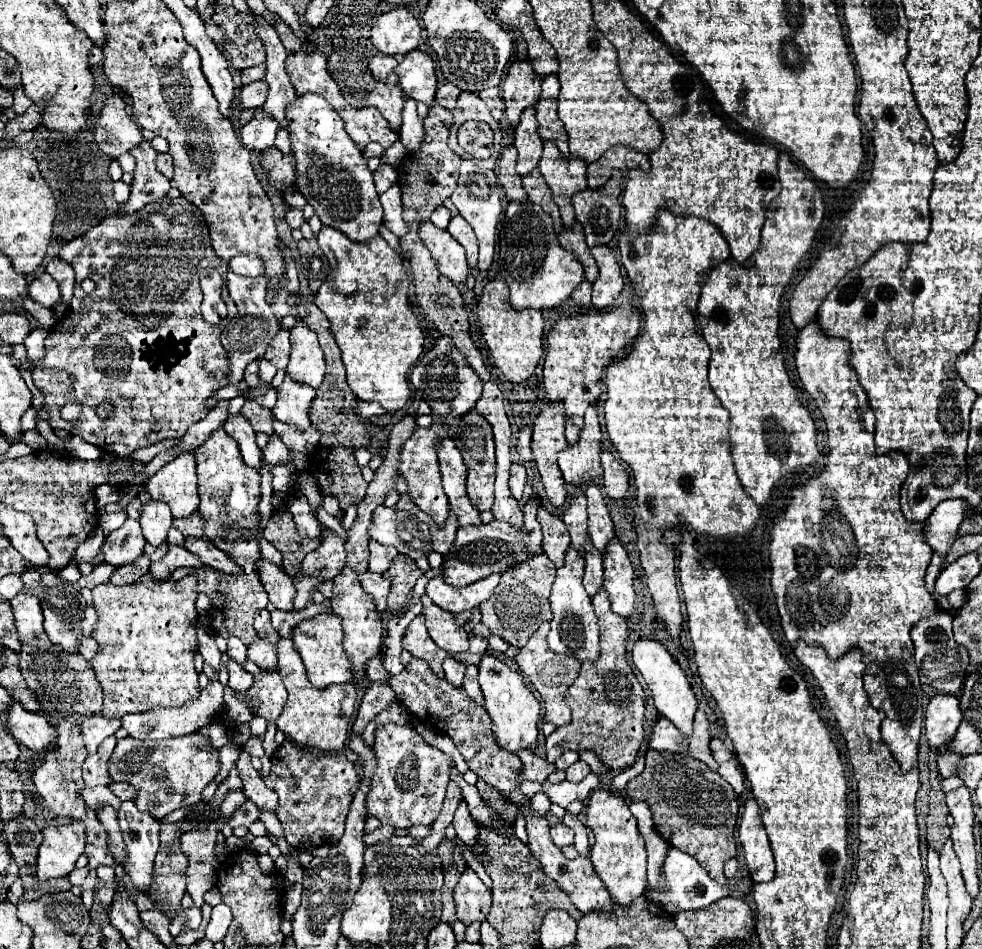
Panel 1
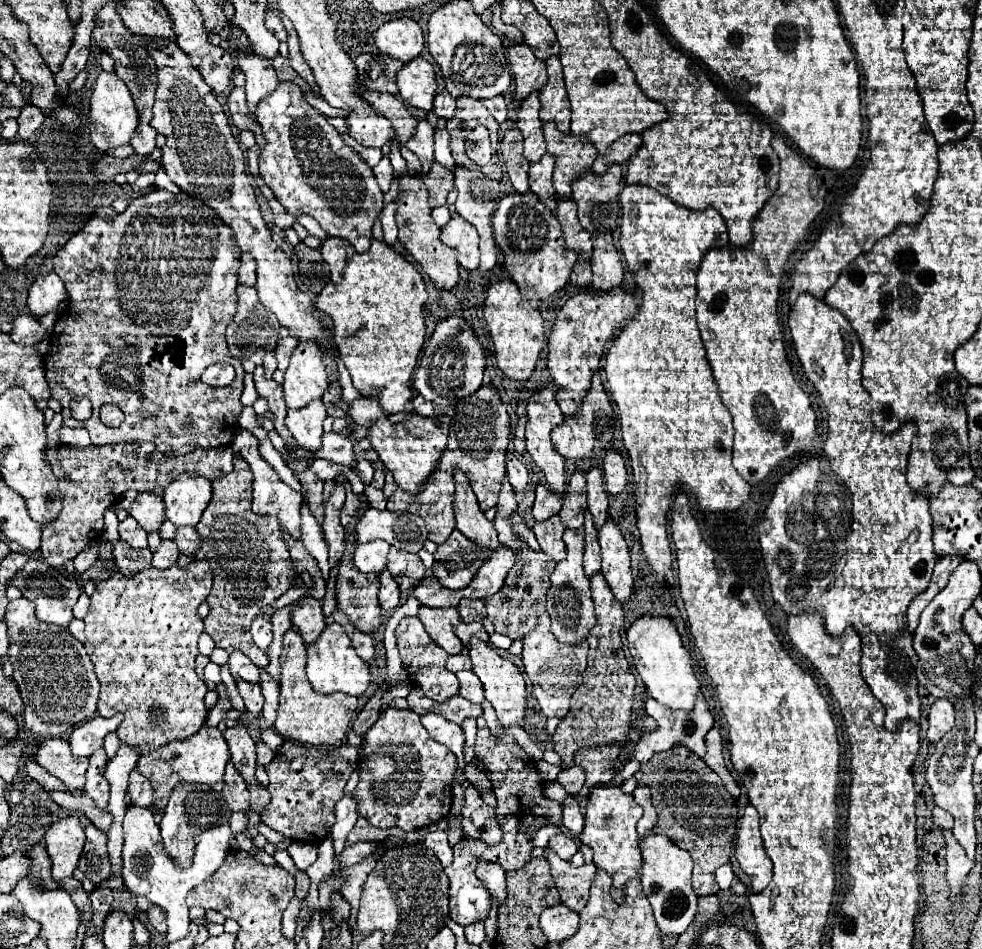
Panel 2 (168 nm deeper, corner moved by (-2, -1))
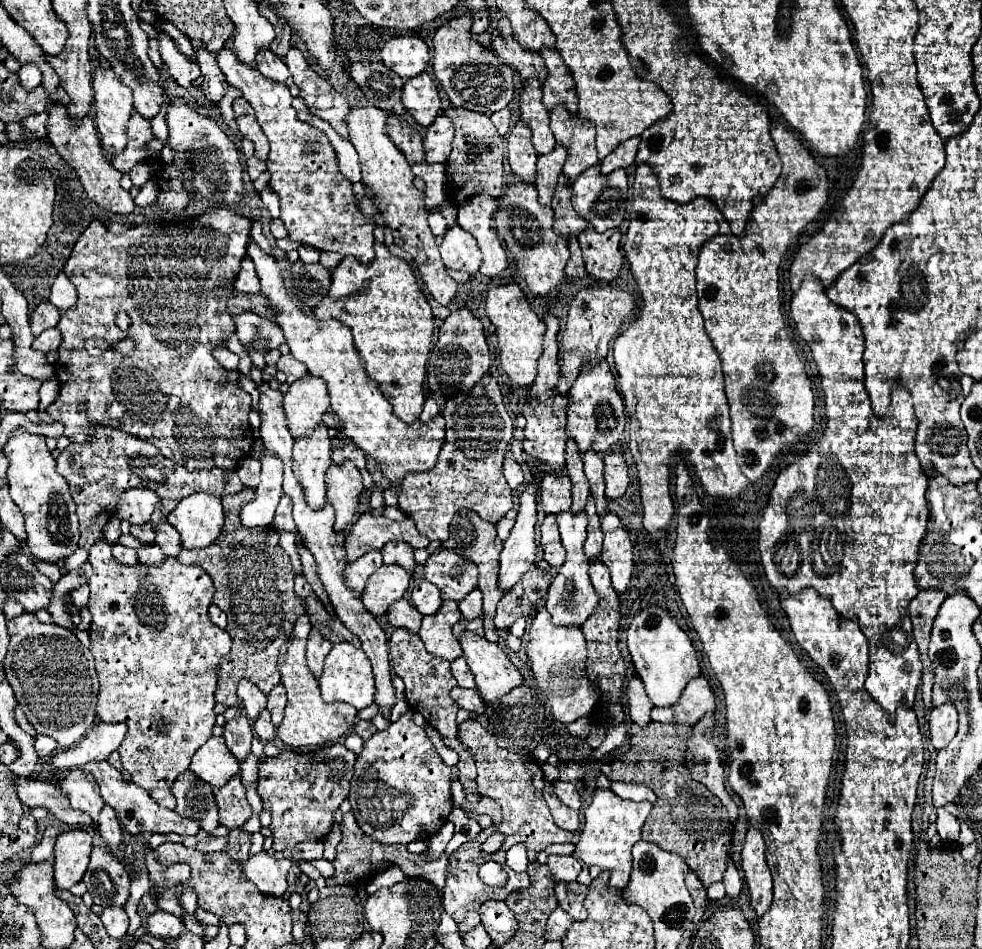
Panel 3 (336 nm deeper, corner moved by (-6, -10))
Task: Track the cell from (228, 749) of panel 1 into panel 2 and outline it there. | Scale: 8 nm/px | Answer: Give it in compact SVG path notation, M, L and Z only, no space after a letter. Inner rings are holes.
M232 763L226 765L226 775L224 775L224 791L222 791L222 797L224 801L228 803L230 811L246 811L248 809L248 787L246 787L246 781L242 779L242 775L234 769Z

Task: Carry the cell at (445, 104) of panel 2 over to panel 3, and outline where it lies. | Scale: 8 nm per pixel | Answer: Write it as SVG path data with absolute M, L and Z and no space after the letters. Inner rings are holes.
M438 116L426 132L424 138L424 150L426 150L426 162L430 164L444 164L452 150L452 138L454 138L454 126L448 118Z

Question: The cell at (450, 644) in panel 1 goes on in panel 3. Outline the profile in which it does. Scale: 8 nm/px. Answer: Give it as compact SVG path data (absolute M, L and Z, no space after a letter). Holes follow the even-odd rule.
M444 600L438 608L438 614L424 616L420 638L426 646L426 650L438 658L444 658L448 662L462 656L462 648L458 638L452 634L452 626L462 618L458 604Z

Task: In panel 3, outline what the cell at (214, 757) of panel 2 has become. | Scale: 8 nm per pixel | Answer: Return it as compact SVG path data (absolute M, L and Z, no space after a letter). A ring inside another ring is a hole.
M208 738L208 742L198 748L192 756L190 770L206 780L210 786L224 786L230 778L238 774L240 762L234 758L234 754L228 750L224 738Z

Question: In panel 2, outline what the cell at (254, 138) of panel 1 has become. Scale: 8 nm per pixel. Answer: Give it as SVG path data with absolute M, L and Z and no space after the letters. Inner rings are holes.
M238 51L238 67L246 75L248 111L250 111L250 117L256 121L254 109L258 107L258 101L262 101L262 97L268 97L276 89L278 77L270 61L264 57L258 57L256 53L248 55L246 51Z

